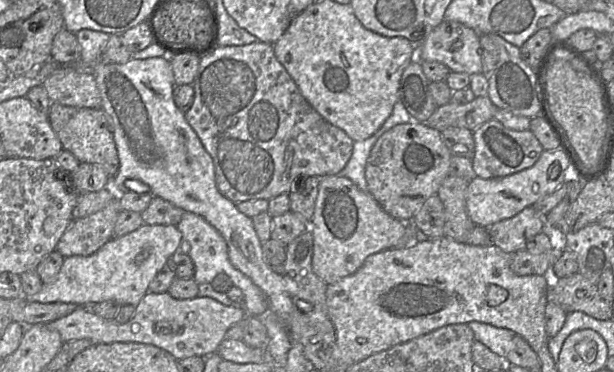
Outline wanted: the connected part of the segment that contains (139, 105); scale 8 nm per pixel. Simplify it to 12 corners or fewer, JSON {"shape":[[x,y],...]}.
{"shape":[[75,34],[120,164],[110,188],[203,217],[287,329],[299,285],[252,218],[174,102],[171,59],[104,64]]}

